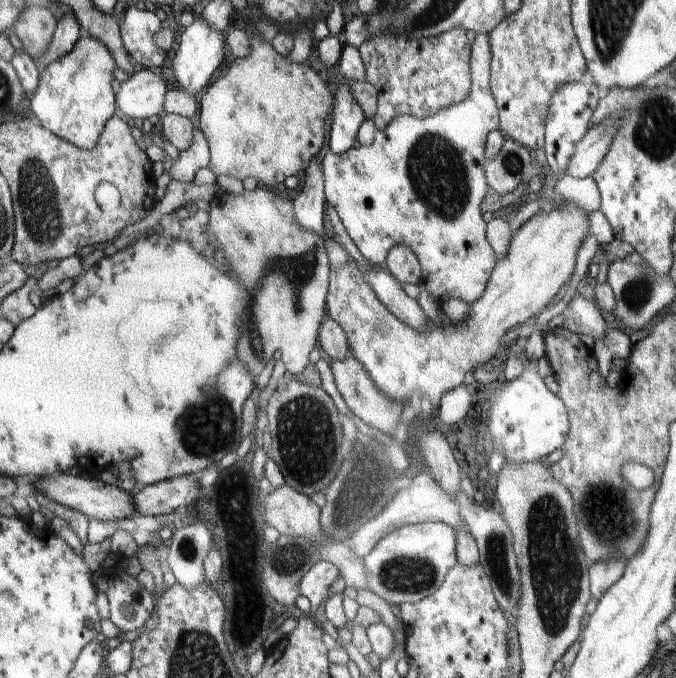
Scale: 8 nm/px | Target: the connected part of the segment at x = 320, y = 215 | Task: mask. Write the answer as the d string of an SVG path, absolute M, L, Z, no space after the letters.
M312 158L302 176L304 177L302 190L291 195L294 218L304 230L320 235L323 232L327 203L323 190L324 176L318 158Z

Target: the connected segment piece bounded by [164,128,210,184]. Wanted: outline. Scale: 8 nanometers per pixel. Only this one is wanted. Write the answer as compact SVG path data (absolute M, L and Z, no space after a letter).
M194 128L193 142L188 150L180 151L178 160L173 162L173 167L168 173L172 180L190 184L195 180L196 172L207 168L210 163L209 147L200 128Z

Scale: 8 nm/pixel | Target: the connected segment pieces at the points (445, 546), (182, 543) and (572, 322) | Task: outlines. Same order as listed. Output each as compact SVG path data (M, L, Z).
M420 522L394 530L362 559L368 591L388 604L416 603L442 586L448 570L457 564L456 531L444 522Z
M200 517L186 527L173 528L165 568L172 571L177 584L182 584L186 590L194 590L202 584L205 580L203 561L214 546L213 540Z
M576 293L562 312L563 328L578 336L587 335L595 342L606 334L606 317L596 308L593 300Z

